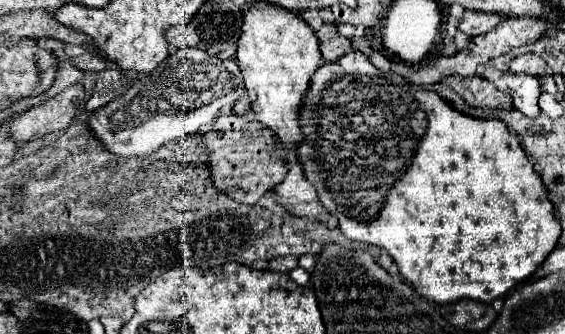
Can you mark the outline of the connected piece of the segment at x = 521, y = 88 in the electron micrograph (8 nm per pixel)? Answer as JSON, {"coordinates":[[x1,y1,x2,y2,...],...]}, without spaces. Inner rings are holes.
{"coordinates":[[488,68,484,74,496,88,510,94,514,98,514,108,526,114,528,118,540,116,538,98,542,94,542,84,536,76,530,74,512,74,512,72,500,72]]}

